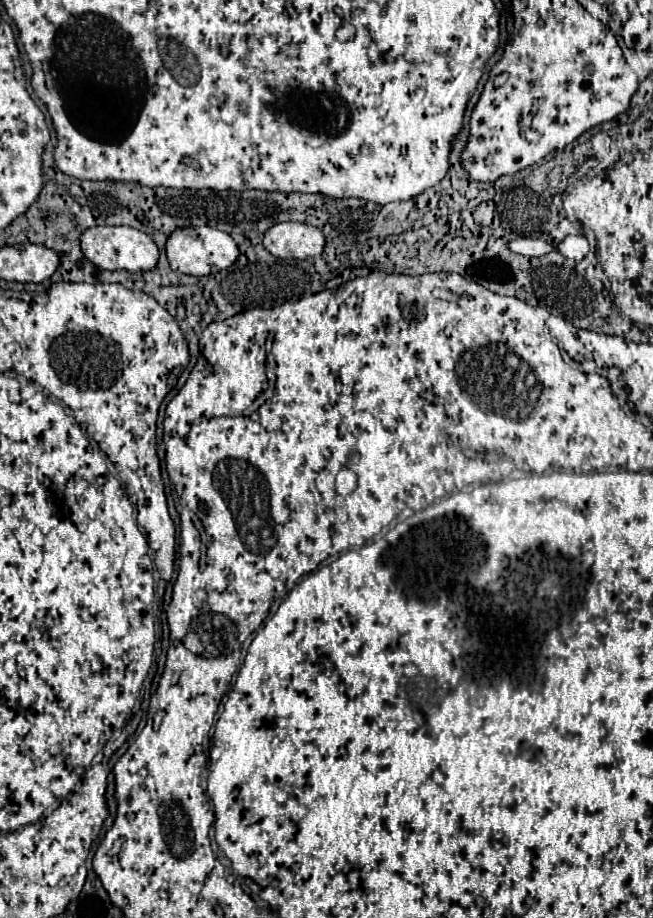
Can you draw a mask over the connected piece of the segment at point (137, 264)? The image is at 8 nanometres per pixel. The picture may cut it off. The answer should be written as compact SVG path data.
M126 225L118 227L90 227L80 235L80 247L88 261L92 261L100 269L108 271L148 271L158 263L158 247L156 243L142 231Z

